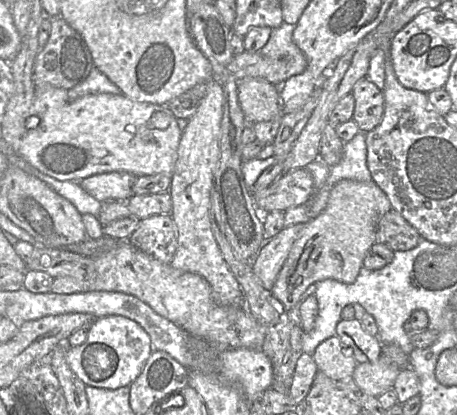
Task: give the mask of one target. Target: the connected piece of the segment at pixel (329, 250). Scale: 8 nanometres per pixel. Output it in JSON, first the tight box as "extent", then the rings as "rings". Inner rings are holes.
{"extent":[271,179,390,312],"rings":[[[343,179],[337,182],[325,209],[304,224],[293,243],[271,289],[272,295],[290,312],[311,284],[325,279],[355,282],[367,252],[376,243],[378,223],[390,209],[388,197],[374,181]]]}

